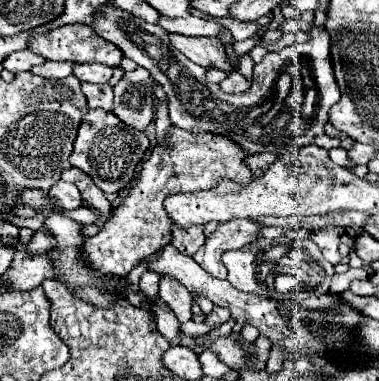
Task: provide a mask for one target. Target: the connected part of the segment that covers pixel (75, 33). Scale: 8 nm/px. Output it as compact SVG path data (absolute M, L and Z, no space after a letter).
M69 24L63 28L55 28L47 32L47 36L35 36L31 40L31 50L43 54L47 60L69 60L77 64L105 64L105 66L119 66L123 52L95 36L87 24Z

